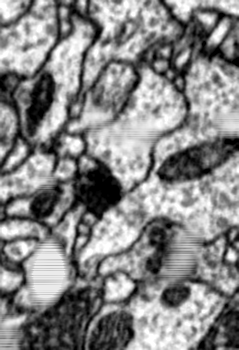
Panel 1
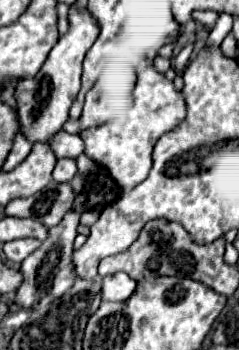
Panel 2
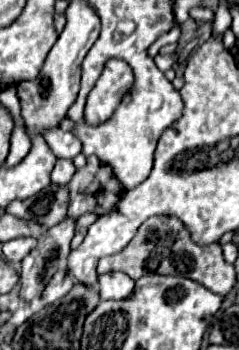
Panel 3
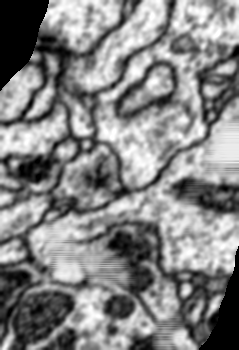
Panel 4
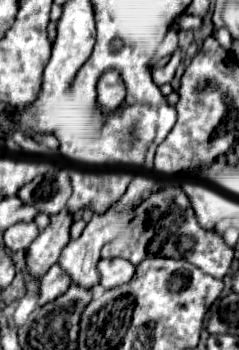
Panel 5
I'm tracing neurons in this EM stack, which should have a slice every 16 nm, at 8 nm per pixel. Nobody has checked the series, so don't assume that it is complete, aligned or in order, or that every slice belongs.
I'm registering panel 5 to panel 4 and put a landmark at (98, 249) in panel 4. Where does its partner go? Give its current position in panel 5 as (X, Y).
(136, 236)

